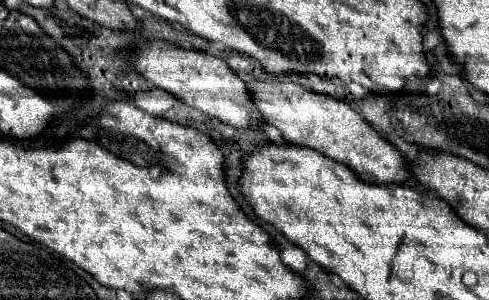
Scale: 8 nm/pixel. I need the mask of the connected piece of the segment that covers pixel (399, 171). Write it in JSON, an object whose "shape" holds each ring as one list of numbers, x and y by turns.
{"shape":[[252,79,250,99,266,125,276,127,294,145,306,145,338,163,350,167,366,183,402,183,410,179,406,161,378,131,374,131,350,105,330,95,304,89,298,83,278,83]]}

